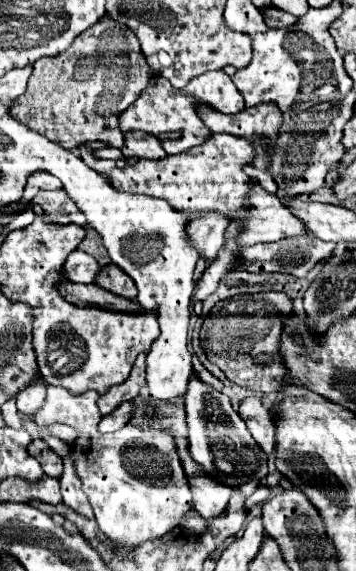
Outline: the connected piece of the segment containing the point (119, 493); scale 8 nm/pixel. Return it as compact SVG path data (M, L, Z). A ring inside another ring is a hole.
M48 386L44 406L34 414L34 422L38 426L38 432L42 440L60 456L60 458L72 458L72 466L76 466L76 476L82 482L82 492L88 496L94 516L98 522L98 528L110 542L120 542L124 548L138 546L146 540L156 540L164 536L166 532L174 530L180 522L180 516L190 508L192 504L192 492L188 486L188 476L184 474L174 436L166 428L150 428L150 418L142 418L136 424L130 422L122 430L114 434L102 434L98 430L98 424L102 420L100 408L98 408L100 394L96 390L86 390L84 394L72 394L70 390L64 390L60 386ZM54 424L66 424L78 432L78 438L74 442L64 442L50 434L50 428Z

